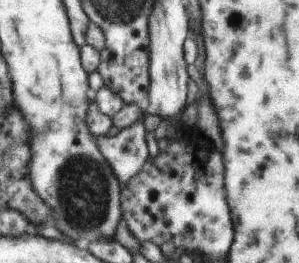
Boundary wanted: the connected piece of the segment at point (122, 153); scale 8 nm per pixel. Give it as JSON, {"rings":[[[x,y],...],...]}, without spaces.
{"rings":[[[143,118],[132,126],[119,129],[113,136],[99,136],[99,148],[104,158],[111,164],[116,178],[126,185],[140,173],[148,161],[148,144]]]}

